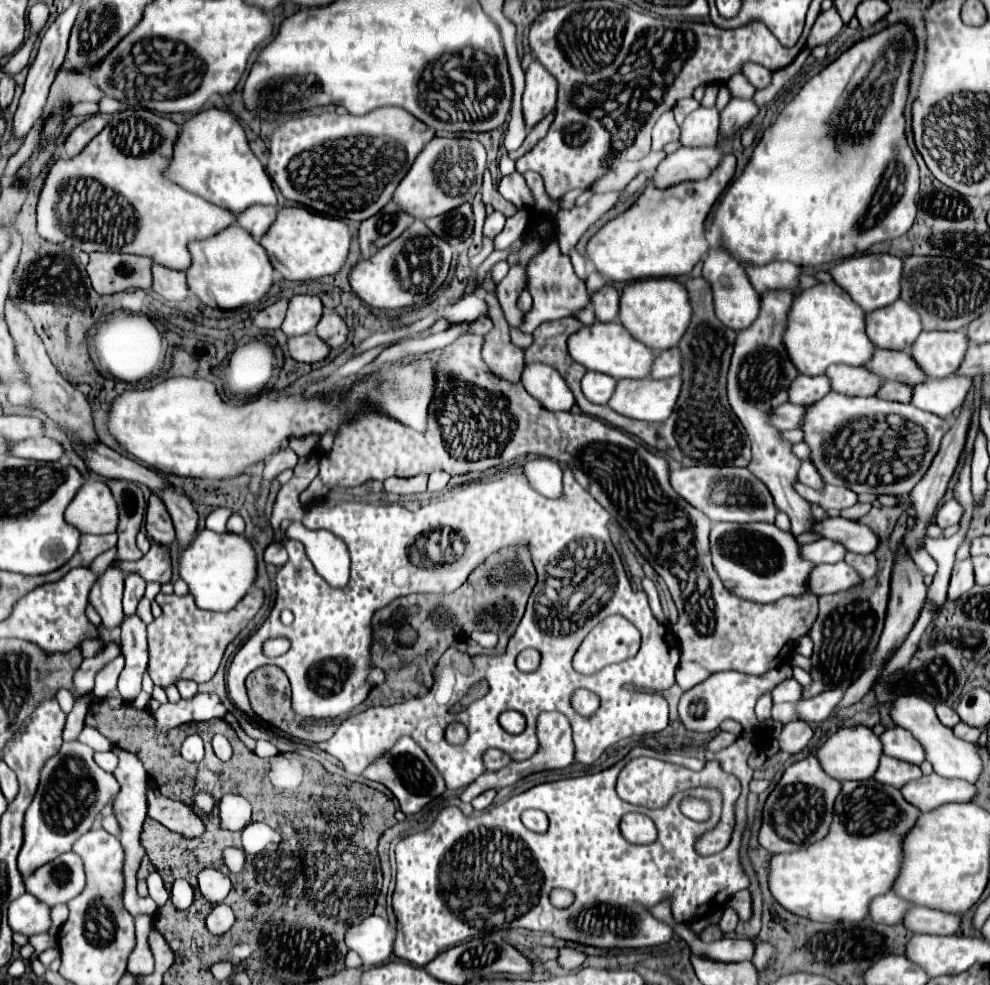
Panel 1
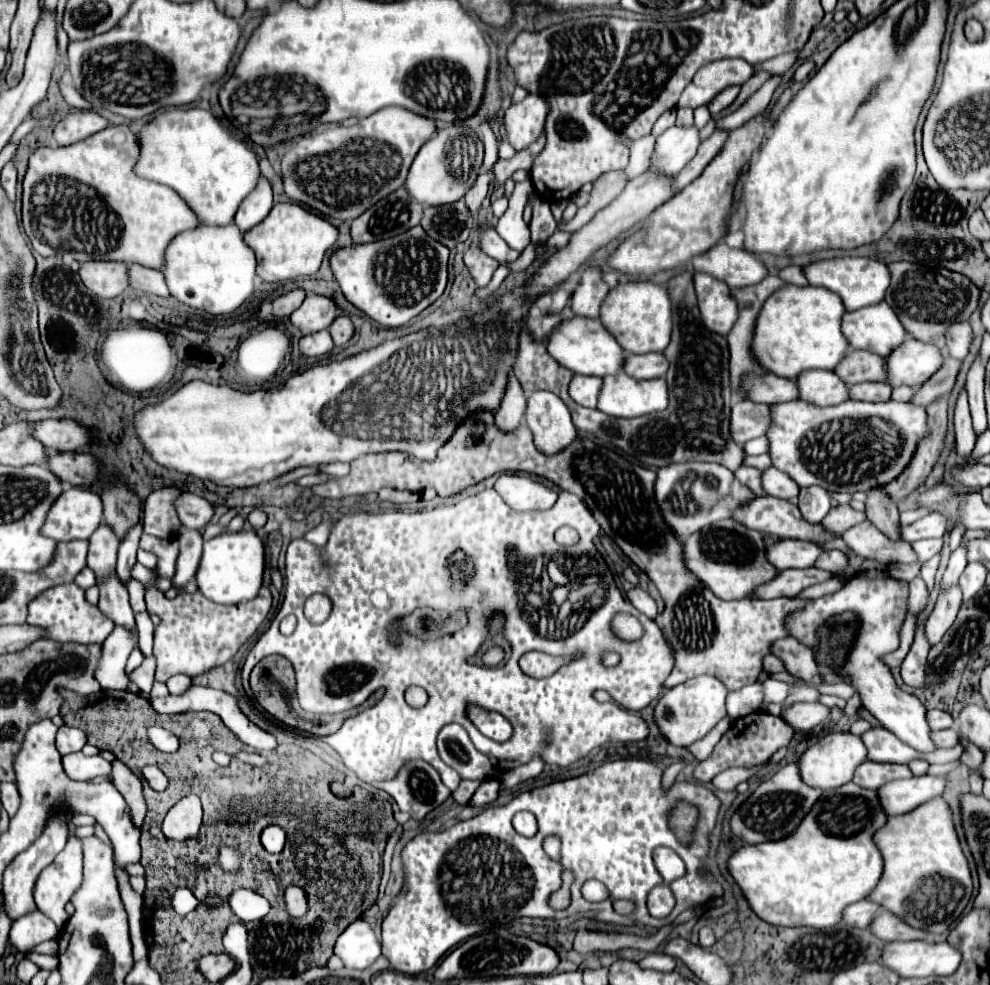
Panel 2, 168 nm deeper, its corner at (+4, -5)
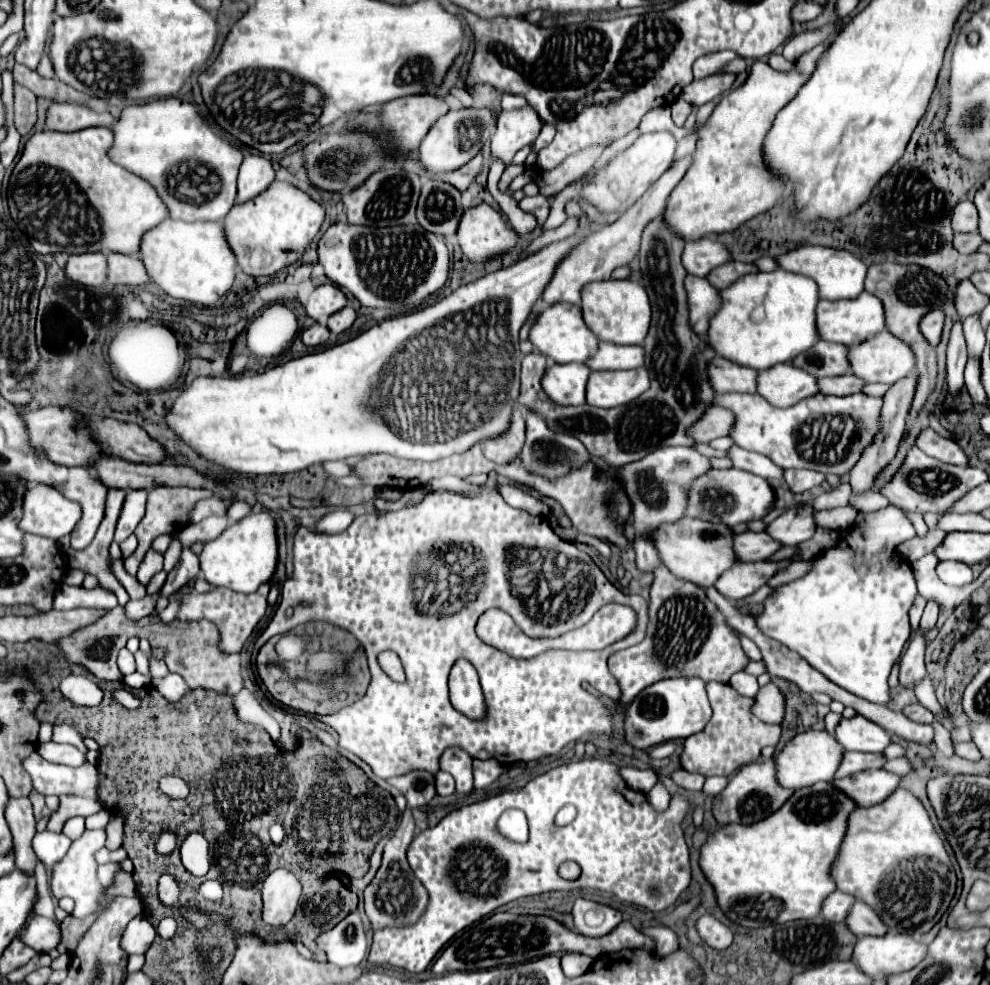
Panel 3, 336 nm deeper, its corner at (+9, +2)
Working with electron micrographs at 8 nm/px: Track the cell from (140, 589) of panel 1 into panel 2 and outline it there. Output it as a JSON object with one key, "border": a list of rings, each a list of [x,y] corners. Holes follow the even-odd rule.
{"border":[[[137,522],[137,526],[133,526],[133,530],[129,530],[129,534],[125,534],[125,538],[121,538],[119,552],[117,552],[117,574],[123,582],[129,580],[129,570],[137,562],[135,556],[137,556],[141,532],[143,532],[143,524]]]}

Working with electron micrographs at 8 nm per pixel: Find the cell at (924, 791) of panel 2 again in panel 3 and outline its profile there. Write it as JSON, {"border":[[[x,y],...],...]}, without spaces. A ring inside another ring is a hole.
{"border":[[[868,769],[850,775],[848,779],[834,779],[834,783],[846,795],[852,795],[860,807],[870,807],[886,801],[886,797],[890,797],[900,787],[902,777],[886,769]]]}

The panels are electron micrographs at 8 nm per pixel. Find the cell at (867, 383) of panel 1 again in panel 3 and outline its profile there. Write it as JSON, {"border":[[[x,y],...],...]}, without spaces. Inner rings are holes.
{"border":[[[780,363],[778,367],[770,367],[766,371],[760,371],[760,391],[758,393],[762,393],[776,407],[792,407],[798,401],[820,393],[820,389],[818,389],[818,379],[814,375],[810,375],[808,371],[794,367],[792,363]]]}

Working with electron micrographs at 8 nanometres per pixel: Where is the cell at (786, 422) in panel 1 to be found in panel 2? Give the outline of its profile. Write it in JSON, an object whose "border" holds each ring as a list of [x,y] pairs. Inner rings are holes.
{"border":[[[743,400],[743,402],[733,404],[731,408],[729,432],[733,434],[735,442],[745,444],[747,440],[763,436],[769,424],[771,424],[771,412],[767,404]]]}

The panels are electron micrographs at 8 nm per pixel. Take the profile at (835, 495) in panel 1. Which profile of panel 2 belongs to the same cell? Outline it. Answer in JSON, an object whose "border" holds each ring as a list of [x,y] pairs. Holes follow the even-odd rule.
{"border":[[[769,466],[769,468],[765,468],[761,474],[763,474],[763,482],[761,482],[761,484],[765,486],[765,492],[767,492],[767,494],[773,494],[773,496],[783,498],[783,500],[793,500],[793,498],[797,498],[799,486],[797,486],[785,472],[781,472],[781,470]]]}

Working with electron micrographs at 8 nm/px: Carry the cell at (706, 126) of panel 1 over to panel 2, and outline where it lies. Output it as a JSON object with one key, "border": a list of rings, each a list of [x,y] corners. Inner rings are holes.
{"border":[[[671,126],[657,138],[649,170],[657,170],[657,174],[675,176],[697,154],[699,144],[699,130],[695,126]]]}

